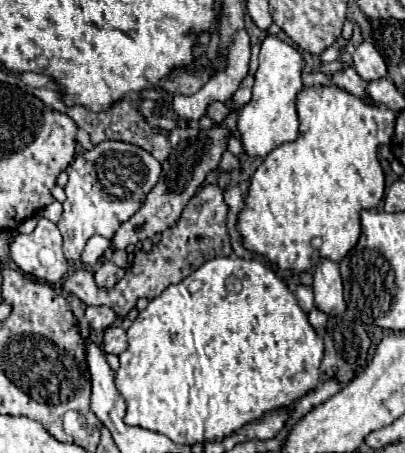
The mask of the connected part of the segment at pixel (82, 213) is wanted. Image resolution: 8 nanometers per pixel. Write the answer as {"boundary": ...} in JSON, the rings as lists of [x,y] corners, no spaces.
{"boundary":[[[102,142],[92,150],[76,156],[68,168],[68,184],[64,186],[66,200],[58,228],[64,238],[64,254],[68,260],[80,260],[80,254],[90,236],[100,234],[114,238],[118,226],[128,220],[144,202],[150,188],[160,178],[160,162],[150,152],[126,142]]]}

